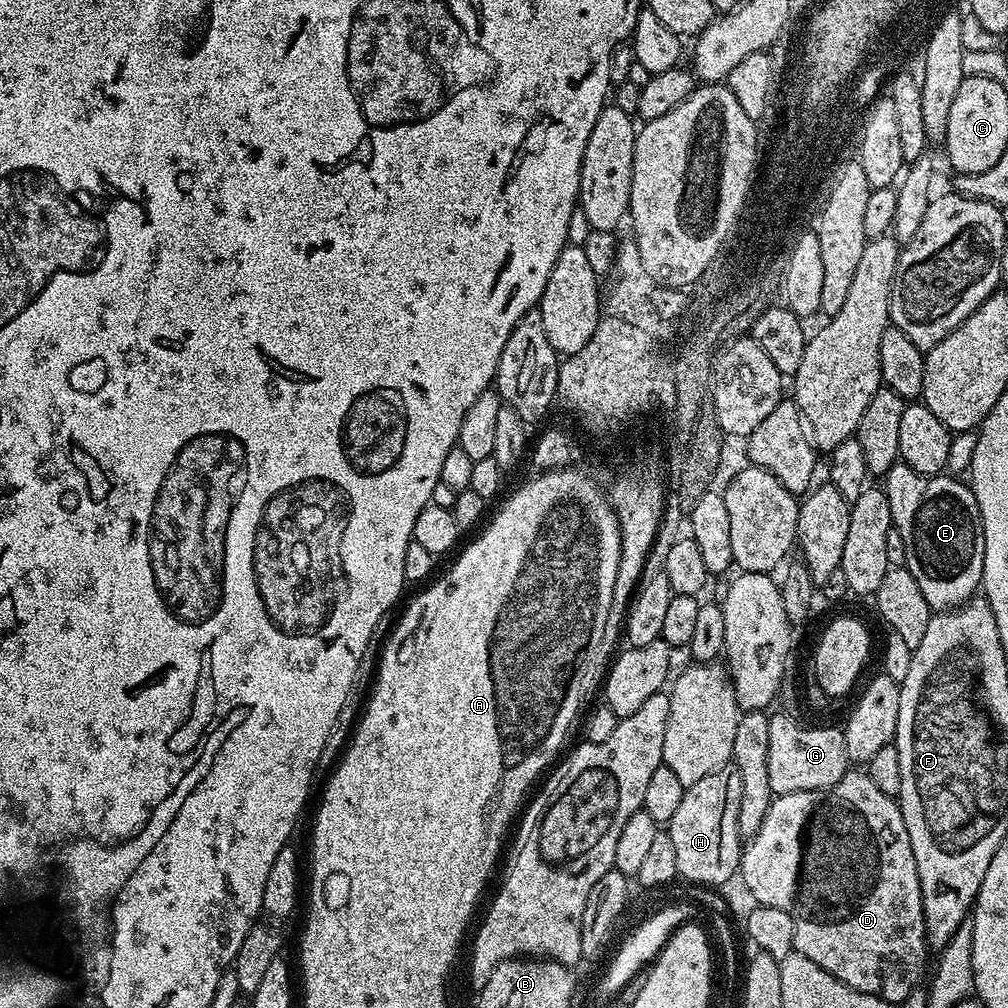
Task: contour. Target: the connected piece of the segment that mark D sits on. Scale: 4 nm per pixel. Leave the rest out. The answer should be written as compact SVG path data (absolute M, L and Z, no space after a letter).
M849 770L838 783L822 790L782 794L773 799L766 810L766 818L762 818L762 826L743 845L738 872L745 879L746 886L756 900L757 905L774 906L774 910L786 910L790 918L794 918L795 951L801 952L810 962L818 962L826 974L834 974L838 982L850 986L859 992L874 994L894 1006L900 1005L910 994L921 987L920 979L924 976L924 967L928 964L930 945L924 921L922 886L918 878L918 866L914 862L914 850L910 850L910 834L906 830L906 822L902 818L899 803L893 797L882 794L878 786L864 770Z

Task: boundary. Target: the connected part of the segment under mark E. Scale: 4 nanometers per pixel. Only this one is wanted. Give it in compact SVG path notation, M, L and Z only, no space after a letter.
M898 462L883 477L892 527L902 534L906 567L914 574L933 613L967 604L977 595L984 578L984 527L971 487L949 474L923 476Z

